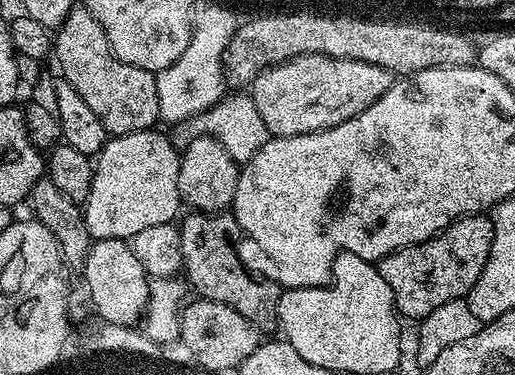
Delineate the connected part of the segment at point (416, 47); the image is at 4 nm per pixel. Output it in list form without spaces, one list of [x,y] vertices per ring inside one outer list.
[[[292,17],[269,18],[265,21],[254,22],[246,26],[230,47],[229,74],[234,80],[234,88],[244,88],[245,80],[258,70],[263,63],[274,62],[275,59],[286,57],[288,54],[305,50],[307,54],[327,54],[332,58],[348,58],[360,60],[367,58],[371,64],[390,71],[395,76],[415,74],[417,70],[427,70],[433,66],[469,66],[475,61],[474,53],[462,38],[456,36],[452,28],[443,28],[439,25],[435,29],[425,29],[419,26],[376,26],[374,23],[353,21],[330,21],[327,17]]]

